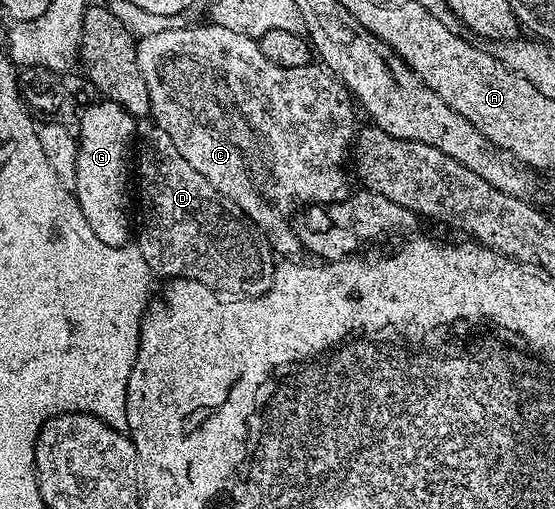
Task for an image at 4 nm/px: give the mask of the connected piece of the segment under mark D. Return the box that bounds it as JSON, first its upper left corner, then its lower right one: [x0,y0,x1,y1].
[135,123,275,299]

